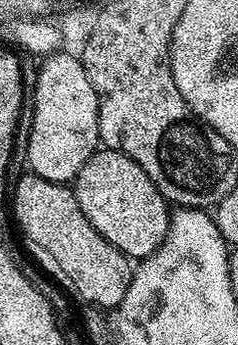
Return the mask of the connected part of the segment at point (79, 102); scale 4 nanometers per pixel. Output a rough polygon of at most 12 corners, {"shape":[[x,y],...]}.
{"shape":[[45,55],[28,164],[75,181],[98,151],[98,98],[83,63]]}

